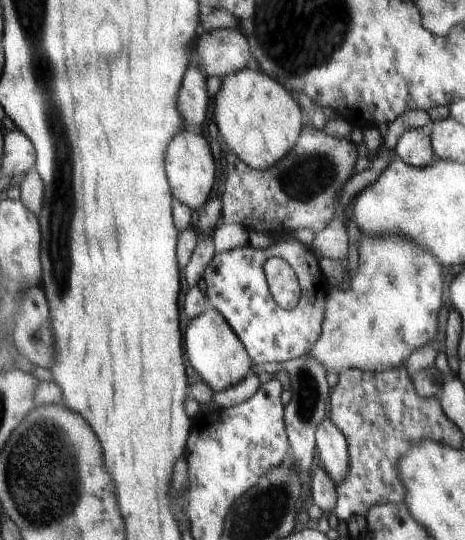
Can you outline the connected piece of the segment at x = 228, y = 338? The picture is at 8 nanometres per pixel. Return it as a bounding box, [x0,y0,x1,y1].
[186,305,250,395]

